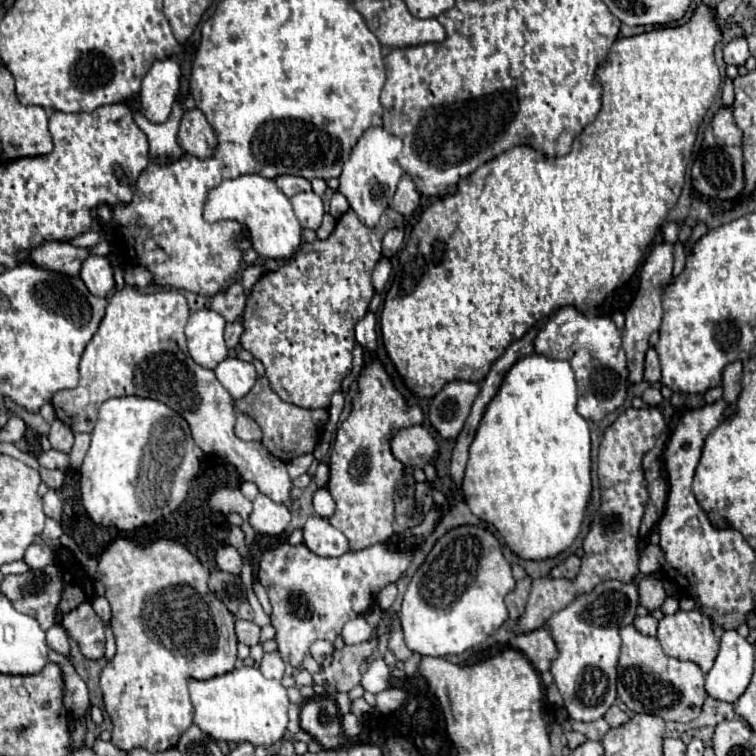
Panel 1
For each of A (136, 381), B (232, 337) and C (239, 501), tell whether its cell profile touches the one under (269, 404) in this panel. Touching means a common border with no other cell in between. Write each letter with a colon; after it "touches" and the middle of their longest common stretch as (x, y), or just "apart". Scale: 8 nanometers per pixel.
A: touches (273, 453)
B: apart
C: apart

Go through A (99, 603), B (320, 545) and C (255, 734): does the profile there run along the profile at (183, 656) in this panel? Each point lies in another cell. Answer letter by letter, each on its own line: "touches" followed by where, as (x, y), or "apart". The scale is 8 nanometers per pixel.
A: touches (110, 608)
B: apart
C: touches (200, 679)

